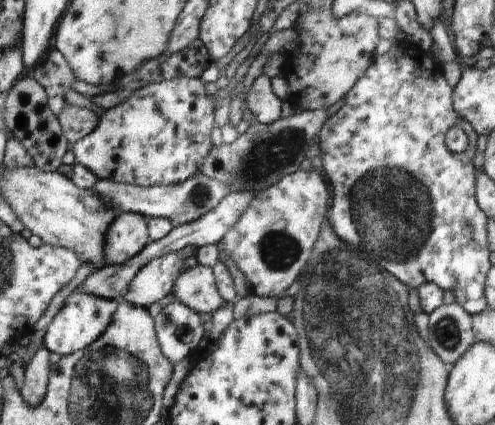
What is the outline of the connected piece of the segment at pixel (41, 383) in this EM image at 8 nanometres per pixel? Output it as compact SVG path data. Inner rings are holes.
M42 345L38 348L37 352L34 354L30 363L24 368L24 384L22 388L20 388L20 393L22 398L31 406L38 406L44 398L44 395L47 391L47 384L49 381L49 370L51 367L51 363L48 360L48 356L50 356L50 351Z

